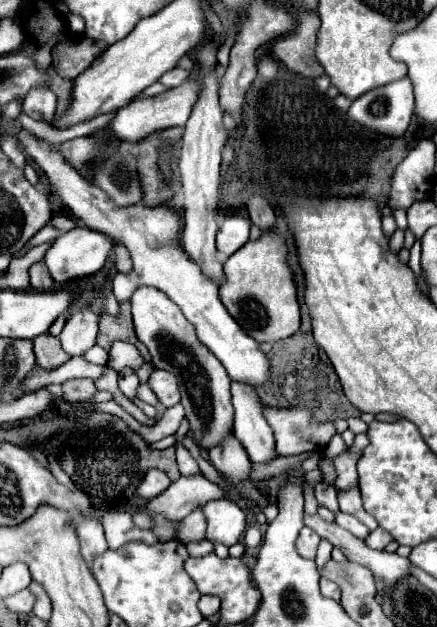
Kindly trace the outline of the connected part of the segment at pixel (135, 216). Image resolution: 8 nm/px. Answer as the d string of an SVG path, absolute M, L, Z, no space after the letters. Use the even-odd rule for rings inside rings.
M24 130L18 134L18 146L42 168L46 174L52 192L56 192L62 202L74 212L82 224L86 224L92 230L108 232L118 244L124 244L132 256L134 268L128 274L114 274L112 276L112 290L118 300L118 304L126 302L136 284L152 284L154 288L160 288L178 308L184 312L184 316L194 324L198 340L204 342L208 350L224 364L228 376L236 382L246 382L252 386L264 384L270 376L270 362L266 354L258 348L258 342L252 340L238 324L228 316L228 310L220 304L218 286L208 280L200 268L188 260L188 256L182 252L178 244L178 230L180 230L180 214L172 206L156 206L148 208L144 204L136 204L132 208L116 208L112 200L108 200L108 194L96 188L92 182L84 180L80 172L76 172L64 156L56 150L56 146L44 142L38 136L32 136Z

